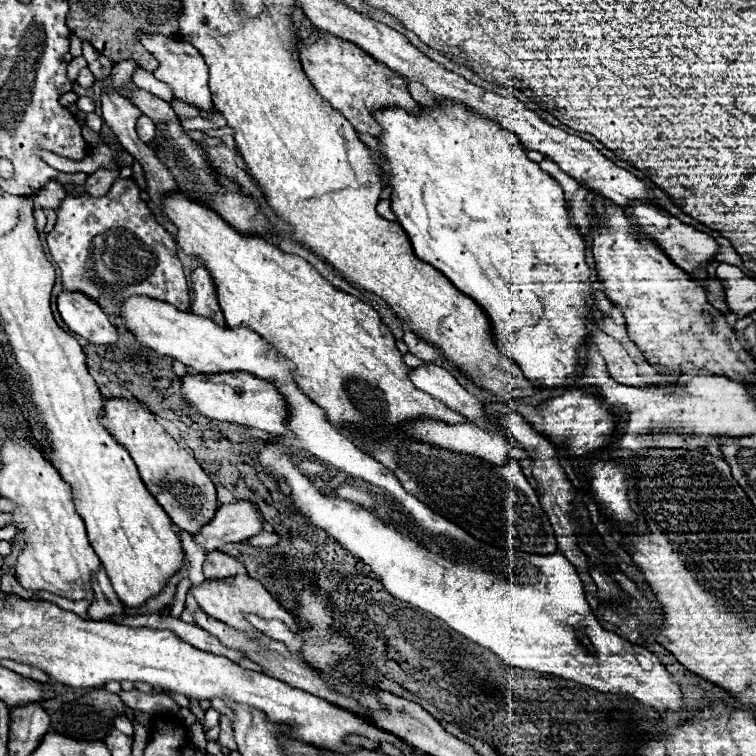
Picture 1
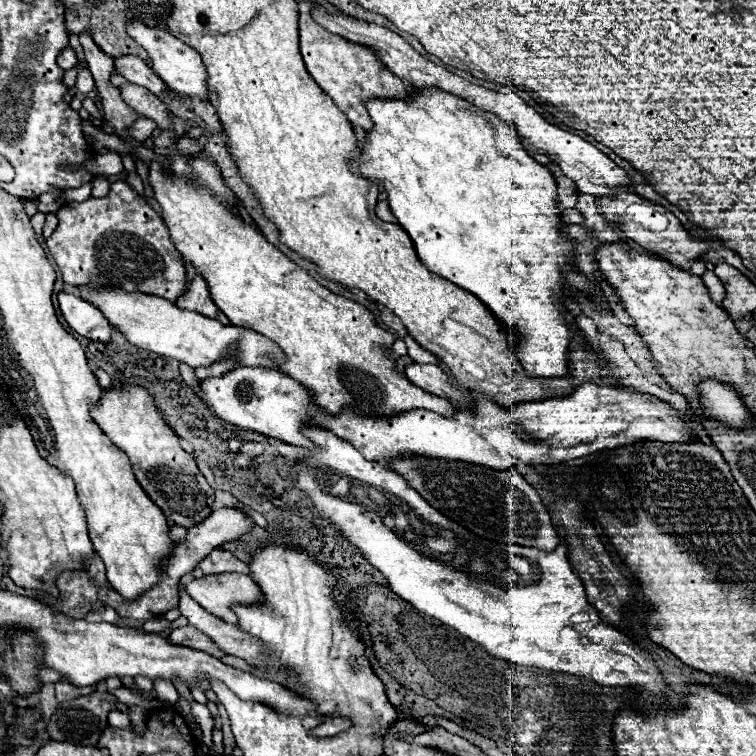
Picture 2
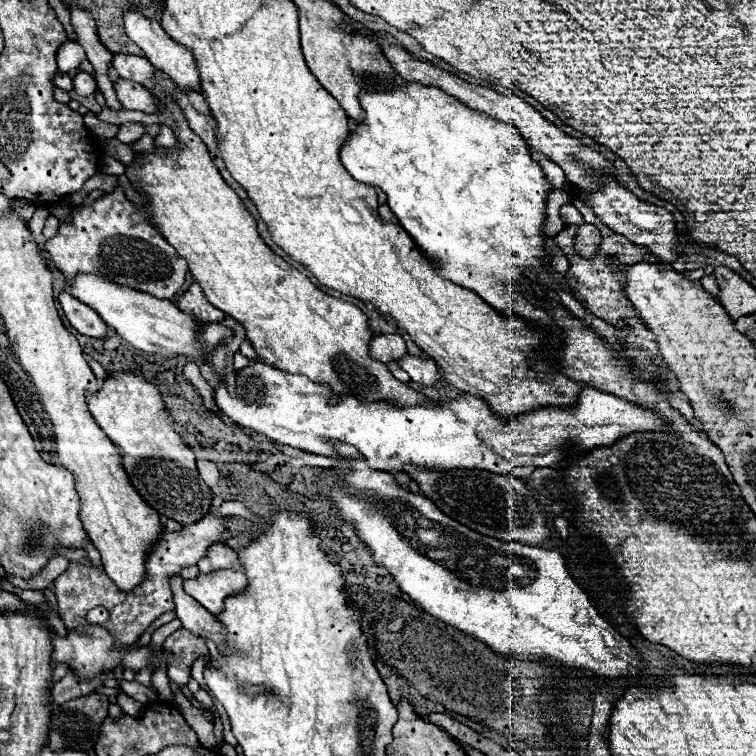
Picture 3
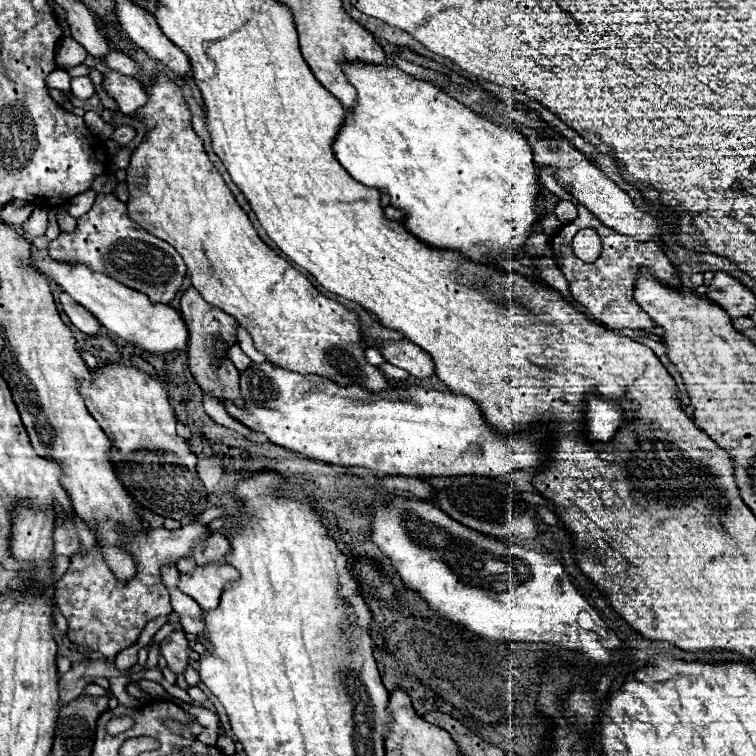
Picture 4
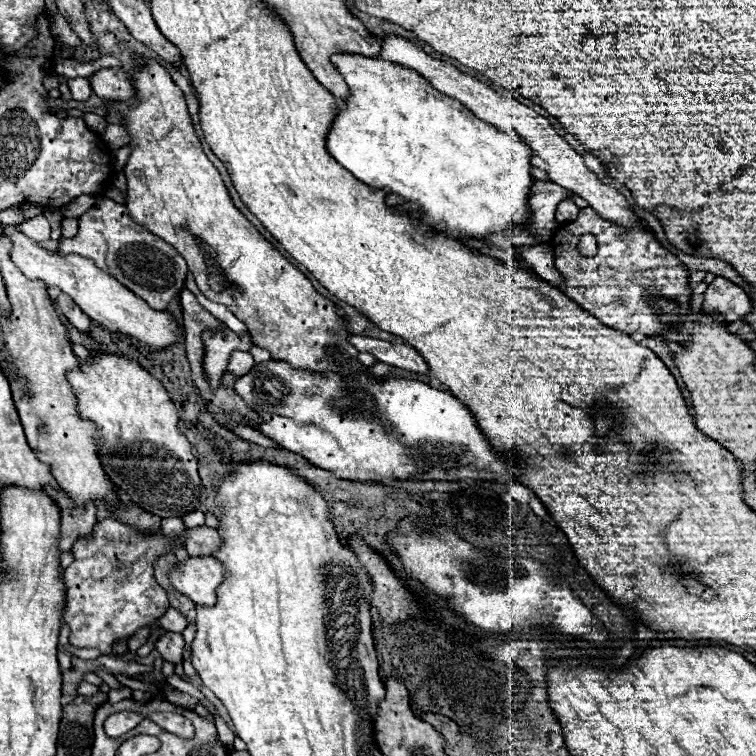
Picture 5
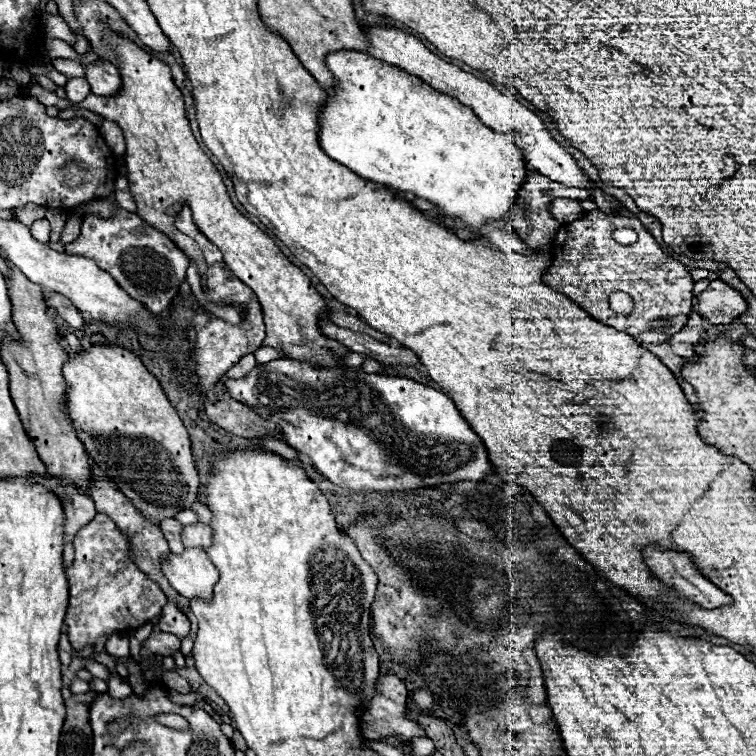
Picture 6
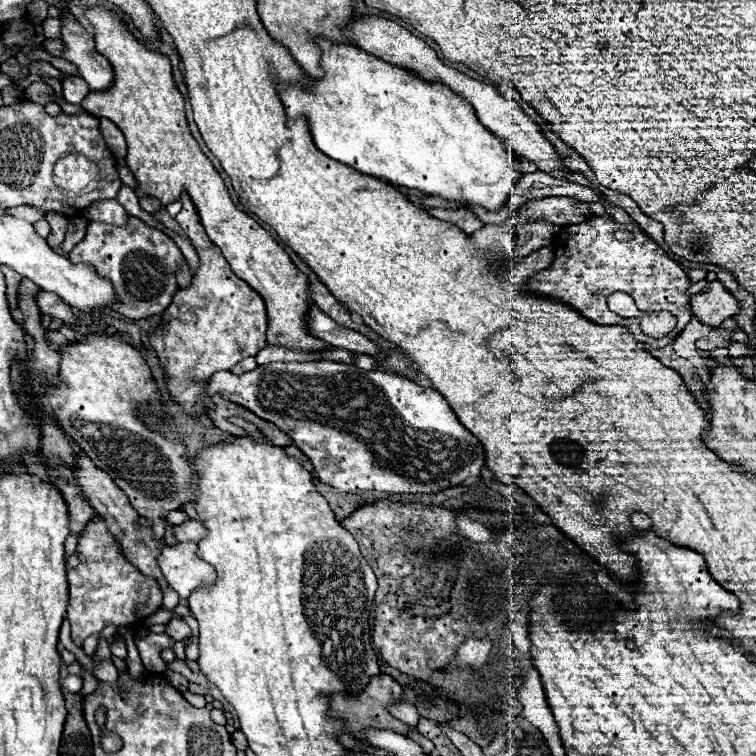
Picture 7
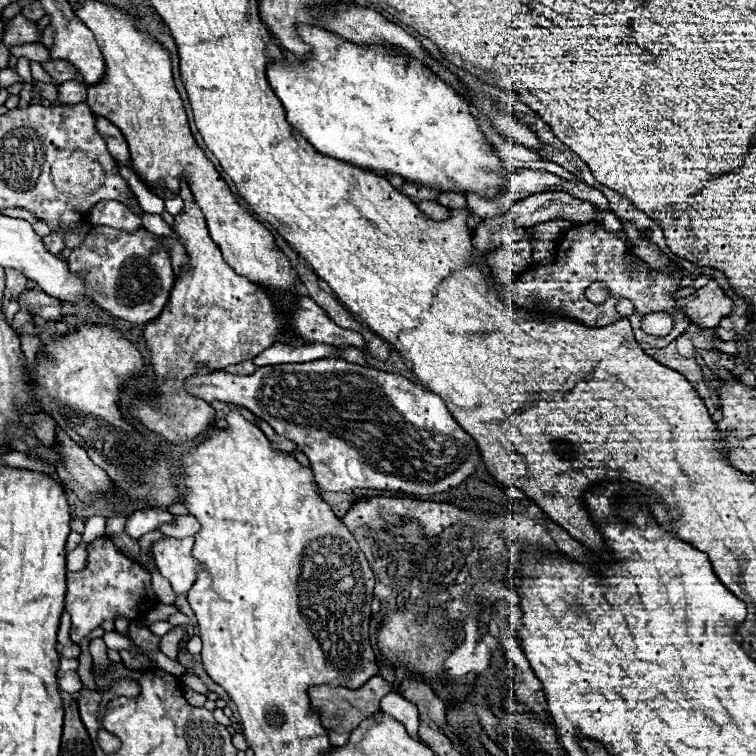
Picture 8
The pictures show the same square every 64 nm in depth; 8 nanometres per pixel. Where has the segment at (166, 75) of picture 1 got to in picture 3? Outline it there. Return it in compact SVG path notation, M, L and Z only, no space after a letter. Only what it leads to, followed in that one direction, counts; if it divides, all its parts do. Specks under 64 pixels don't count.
M124 12L124 28L128 38L132 38L146 54L146 58L160 70L164 70L166 74L170 74L170 78L176 82L176 86L180 90L200 90L200 76L198 76L198 68L194 62L194 56L190 50L186 50L184 46L176 44L160 26L160 22L152 22L152 18L144 18L142 14Z

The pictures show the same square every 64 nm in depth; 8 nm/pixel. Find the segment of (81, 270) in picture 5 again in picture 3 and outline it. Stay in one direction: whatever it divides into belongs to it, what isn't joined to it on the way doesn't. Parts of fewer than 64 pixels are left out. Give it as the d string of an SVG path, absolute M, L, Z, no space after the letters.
M78 274L74 280L64 280L64 284L70 288L70 294L76 300L96 310L100 318L110 326L110 330L144 352L186 356L188 360L200 362L206 352L212 352L224 338L232 334L232 330L218 324L210 324L200 332L196 320L190 314L178 310L170 300L158 300L150 294L140 294L138 290L108 282L106 278L100 278L96 274Z

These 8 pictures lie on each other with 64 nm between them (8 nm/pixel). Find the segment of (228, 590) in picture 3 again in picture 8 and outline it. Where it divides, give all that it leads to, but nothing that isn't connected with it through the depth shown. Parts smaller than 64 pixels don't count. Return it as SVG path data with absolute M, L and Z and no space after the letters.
M160 538L152 542L154 562L164 578L170 580L174 592L186 594L196 582L196 560L190 556L194 538Z

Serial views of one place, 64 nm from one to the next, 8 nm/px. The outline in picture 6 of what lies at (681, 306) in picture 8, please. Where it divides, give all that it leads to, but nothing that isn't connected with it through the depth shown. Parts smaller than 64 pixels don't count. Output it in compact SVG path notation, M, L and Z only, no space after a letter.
M722 280L710 282L710 286L696 298L698 298L698 314L714 326L730 324L732 320L736 320L740 314L746 312L744 298Z

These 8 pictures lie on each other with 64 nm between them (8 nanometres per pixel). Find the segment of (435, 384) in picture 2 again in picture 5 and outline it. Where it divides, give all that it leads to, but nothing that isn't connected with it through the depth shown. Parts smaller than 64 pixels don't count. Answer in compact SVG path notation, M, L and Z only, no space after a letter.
M350 334L348 342L358 352L374 354L378 362L390 364L394 368L418 372L418 374L426 374L428 372L428 364L424 362L424 358L408 344L392 344L392 342L384 342L384 340L368 338L368 336L358 336L358 334Z

